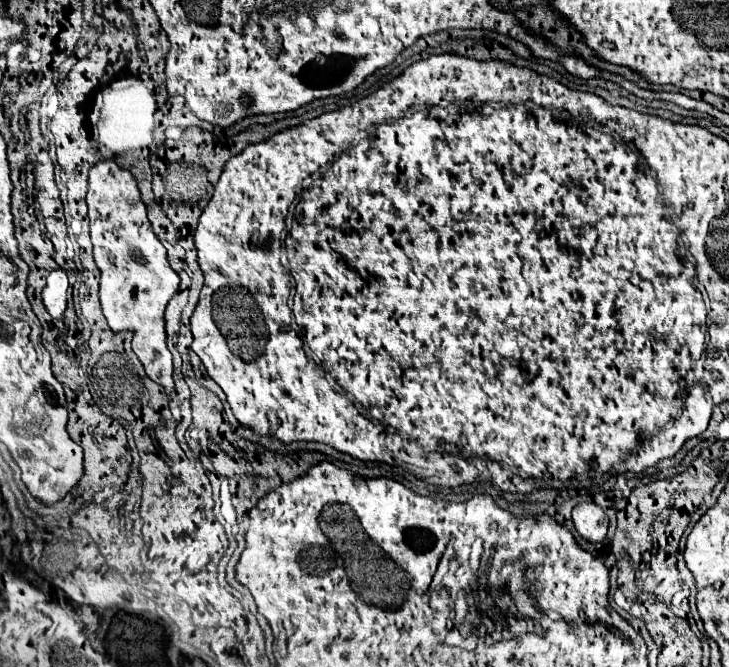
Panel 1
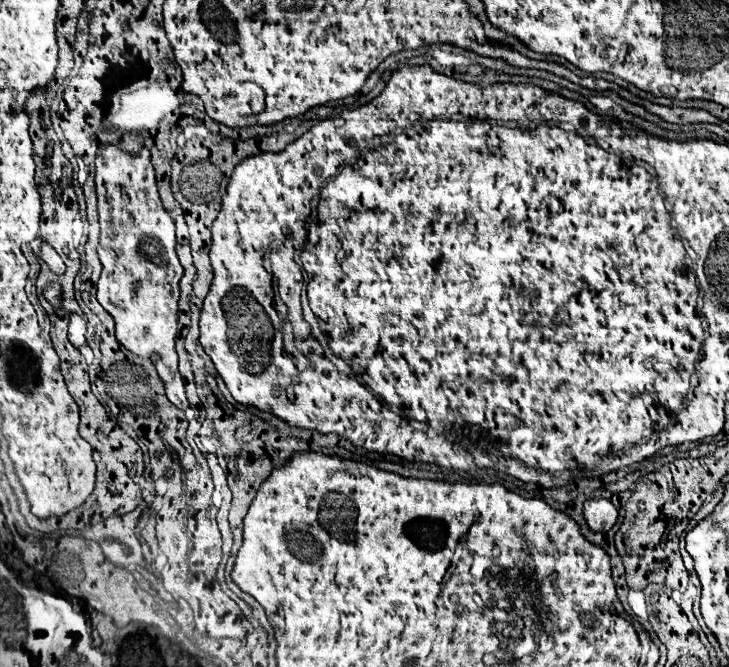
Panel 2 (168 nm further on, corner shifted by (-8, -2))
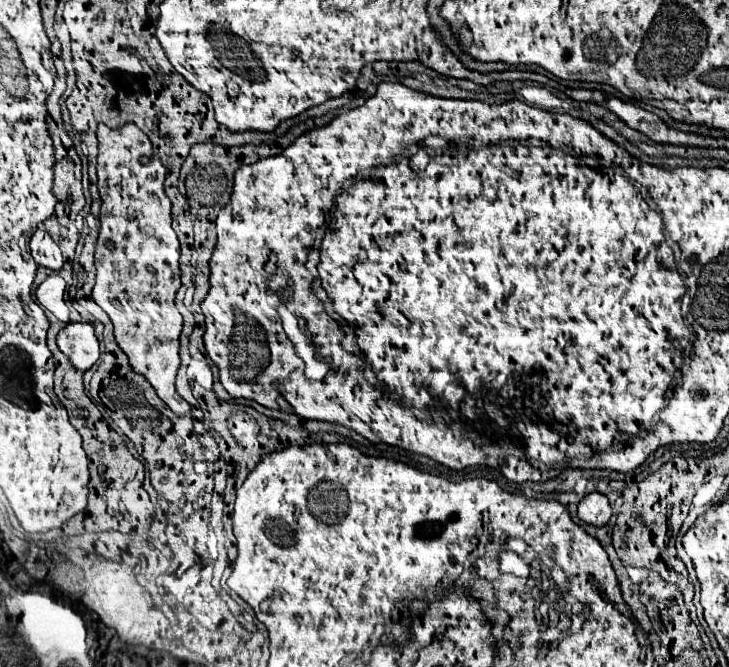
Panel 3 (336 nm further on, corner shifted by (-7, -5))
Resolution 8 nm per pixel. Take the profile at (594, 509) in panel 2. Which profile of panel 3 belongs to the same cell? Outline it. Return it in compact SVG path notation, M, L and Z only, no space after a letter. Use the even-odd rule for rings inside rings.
M594 491L594 493L588 493L580 499L578 503L578 517L584 521L584 523L590 523L590 525L606 525L608 519L612 515L612 509L610 509L610 503L608 499Z

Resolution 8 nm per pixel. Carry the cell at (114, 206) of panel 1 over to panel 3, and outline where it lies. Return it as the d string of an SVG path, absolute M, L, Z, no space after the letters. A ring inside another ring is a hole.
M104 123L98 125L98 191L102 199L100 209L100 235L96 241L96 285L92 299L108 313L114 325L114 337L120 349L128 355L136 373L144 375L154 387L156 395L176 413L190 413L190 405L176 393L176 371L180 367L180 331L182 315L174 305L174 295L180 289L180 243L172 229L170 199L164 193L166 169L154 155L152 143L134 123L126 123L118 129L110 129Z

